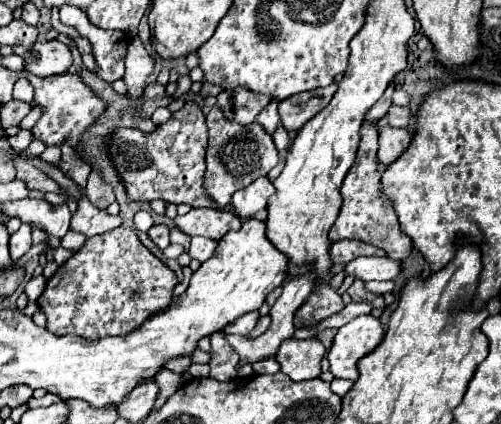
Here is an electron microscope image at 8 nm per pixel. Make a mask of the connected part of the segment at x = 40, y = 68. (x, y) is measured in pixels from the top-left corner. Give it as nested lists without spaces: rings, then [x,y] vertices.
[[[60,40],[36,42],[26,54],[26,70],[36,76],[52,76],[62,74],[72,66],[72,52],[68,44]]]

